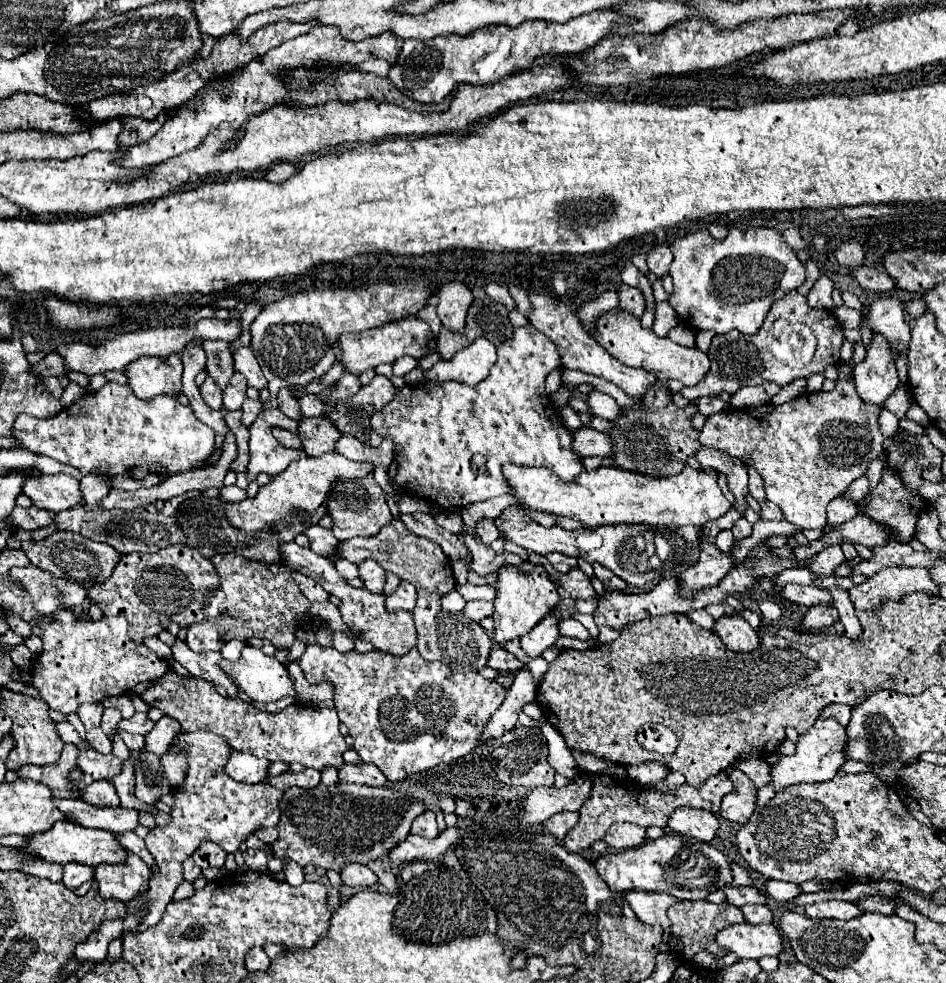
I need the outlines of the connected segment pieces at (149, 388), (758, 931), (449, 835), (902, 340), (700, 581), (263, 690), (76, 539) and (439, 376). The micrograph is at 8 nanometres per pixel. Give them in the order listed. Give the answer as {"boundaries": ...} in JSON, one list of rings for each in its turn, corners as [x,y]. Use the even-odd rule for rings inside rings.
{"boundaries":[[[[170,354],[166,360],[144,356],[126,366],[128,386],[140,400],[150,400],[158,394],[174,394],[182,388],[180,354]]],[[[734,924],[718,932],[718,944],[740,958],[760,960],[762,956],[778,956],[782,952],[780,930],[772,924],[752,926],[752,924]]],[[[448,828],[434,840],[424,840],[418,836],[408,836],[404,842],[400,842],[396,848],[388,852],[388,860],[406,864],[410,860],[436,860],[440,854],[444,854],[450,846],[460,842],[460,828]]],[[[894,296],[876,298],[870,304],[868,324],[870,324],[872,332],[884,334],[884,338],[890,342],[894,358],[898,358],[898,352],[908,350],[910,326],[906,326],[906,322],[904,322],[900,298],[894,298]]],[[[712,542],[700,544],[700,560],[698,564],[690,566],[680,578],[682,578],[682,596],[690,598],[694,592],[716,586],[730,570],[734,568],[734,556],[732,552],[722,552]]],[[[246,646],[240,660],[220,660],[226,676],[256,702],[274,702],[282,696],[294,696],[294,684],[288,678],[286,666],[276,658],[266,656],[262,650]]],[[[66,530],[52,534],[42,542],[32,542],[32,540],[22,542],[22,550],[30,558],[30,562],[34,566],[38,566],[40,570],[46,570],[54,576],[62,576],[64,580],[74,580],[76,584],[80,584],[86,590],[92,588],[94,584],[106,582],[112,576],[112,572],[120,560],[120,552],[116,552],[116,548],[112,548],[110,544],[94,542],[90,538],[84,538],[74,532],[66,532]]],[[[478,338],[468,348],[458,352],[452,360],[436,362],[430,370],[424,372],[424,378],[438,384],[458,380],[476,386],[486,378],[494,360],[494,344],[486,338]]]]}

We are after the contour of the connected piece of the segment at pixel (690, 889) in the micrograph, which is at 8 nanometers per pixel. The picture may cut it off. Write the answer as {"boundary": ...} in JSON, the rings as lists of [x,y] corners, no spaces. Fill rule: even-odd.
{"boundary":[[[664,834],[658,840],[648,840],[646,844],[622,852],[610,852],[594,862],[598,874],[606,884],[622,894],[628,890],[648,890],[672,894],[678,900],[702,900],[710,892],[732,884],[730,862],[726,856],[706,842],[690,844],[688,838],[680,834]]]}

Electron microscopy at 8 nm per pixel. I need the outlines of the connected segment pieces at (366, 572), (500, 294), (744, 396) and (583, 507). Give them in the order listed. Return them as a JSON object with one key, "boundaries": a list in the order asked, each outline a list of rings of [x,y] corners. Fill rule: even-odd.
{"boundaries":[[[[364,560],[362,564],[358,564],[358,578],[364,582],[364,588],[368,592],[380,592],[380,594],[384,594],[386,570],[380,568],[376,560]]],[[[486,282],[486,284],[484,284],[484,292],[486,292],[492,300],[496,300],[496,302],[504,304],[508,310],[516,310],[516,304],[514,304],[514,300],[510,298],[510,294],[508,294],[506,286],[496,284],[496,282]]],[[[748,386],[738,390],[732,398],[730,404],[734,408],[752,408],[752,406],[762,406],[762,404],[769,404],[771,398],[764,392],[762,386]]],[[[502,464],[506,484],[510,484],[510,496],[522,506],[554,516],[566,516],[580,520],[588,528],[604,524],[656,524],[656,526],[704,526],[708,520],[724,516],[730,502],[718,488],[718,472],[706,468],[702,472],[686,466],[678,476],[650,478],[610,464],[602,464],[592,472],[580,472],[574,480],[558,480],[548,468],[526,468],[516,464]]]]}

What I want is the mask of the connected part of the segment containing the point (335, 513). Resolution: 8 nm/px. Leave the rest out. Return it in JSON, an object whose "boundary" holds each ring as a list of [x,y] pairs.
{"boundary":[[[372,476],[364,478],[364,480],[352,480],[352,482],[340,482],[338,486],[334,486],[334,490],[328,496],[328,514],[332,516],[334,522],[334,536],[338,536],[338,540],[350,540],[354,536],[362,536],[362,538],[370,538],[374,534],[378,534],[378,530],[386,524],[390,524],[392,514],[390,508],[386,504],[386,494],[384,490],[374,482]]]}

